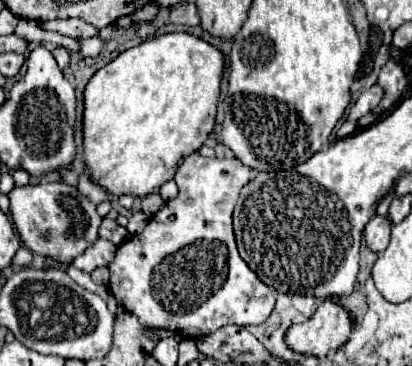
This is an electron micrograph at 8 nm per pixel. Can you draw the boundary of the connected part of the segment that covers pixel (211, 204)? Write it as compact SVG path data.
M198 152L186 156L174 178L178 184L178 196L166 202L140 234L130 236L122 246L118 246L116 258L108 264L108 288L116 302L128 312L136 314L146 326L174 330L190 338L212 334L226 324L264 324L274 310L276 298L272 290L240 258L232 232L232 210L242 186L248 184L250 178L252 170L238 158L204 158Z

